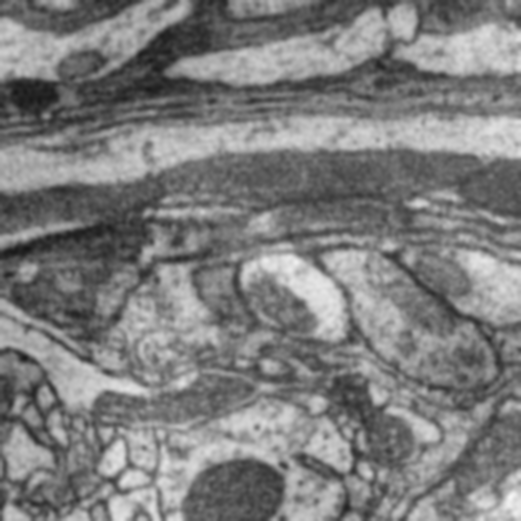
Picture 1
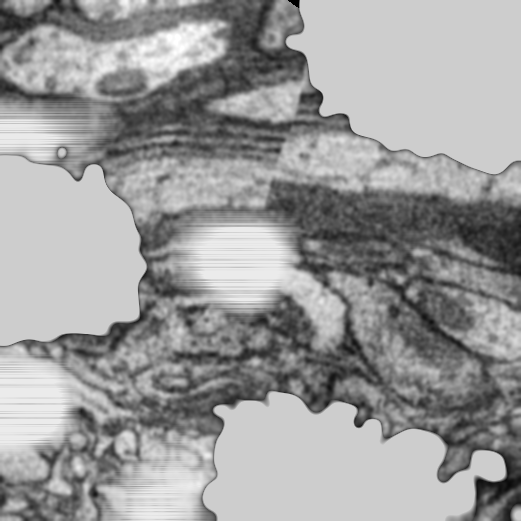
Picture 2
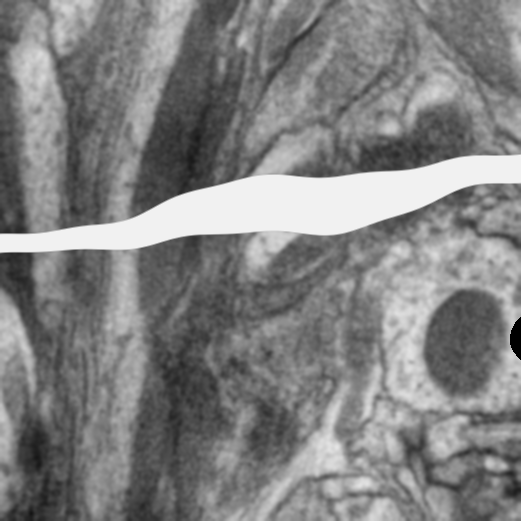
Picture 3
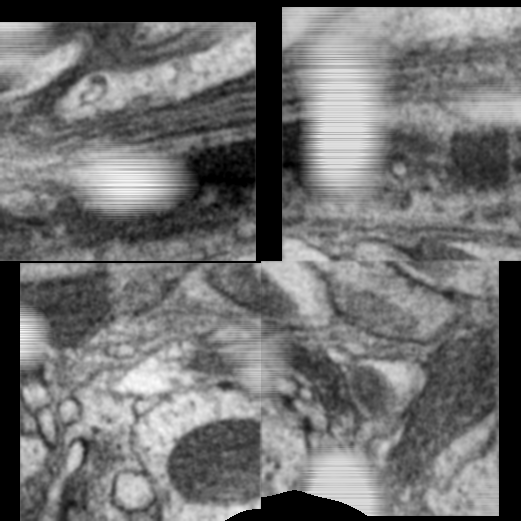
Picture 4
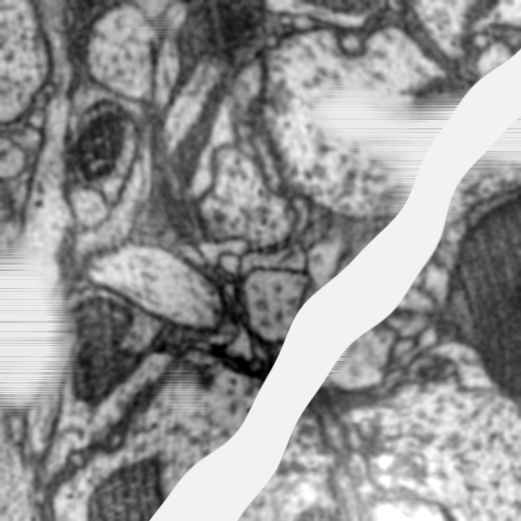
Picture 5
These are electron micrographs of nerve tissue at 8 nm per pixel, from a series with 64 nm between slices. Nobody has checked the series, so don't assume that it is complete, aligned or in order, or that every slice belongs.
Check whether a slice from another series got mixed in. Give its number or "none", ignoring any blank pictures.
5

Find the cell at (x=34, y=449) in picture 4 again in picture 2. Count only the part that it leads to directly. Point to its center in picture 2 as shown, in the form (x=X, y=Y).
(x=18, y=460)

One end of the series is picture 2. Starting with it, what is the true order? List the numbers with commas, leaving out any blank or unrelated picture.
2, 1, 3, 4

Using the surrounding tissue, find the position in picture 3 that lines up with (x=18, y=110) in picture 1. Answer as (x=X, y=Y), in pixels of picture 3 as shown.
(x=44, y=468)

